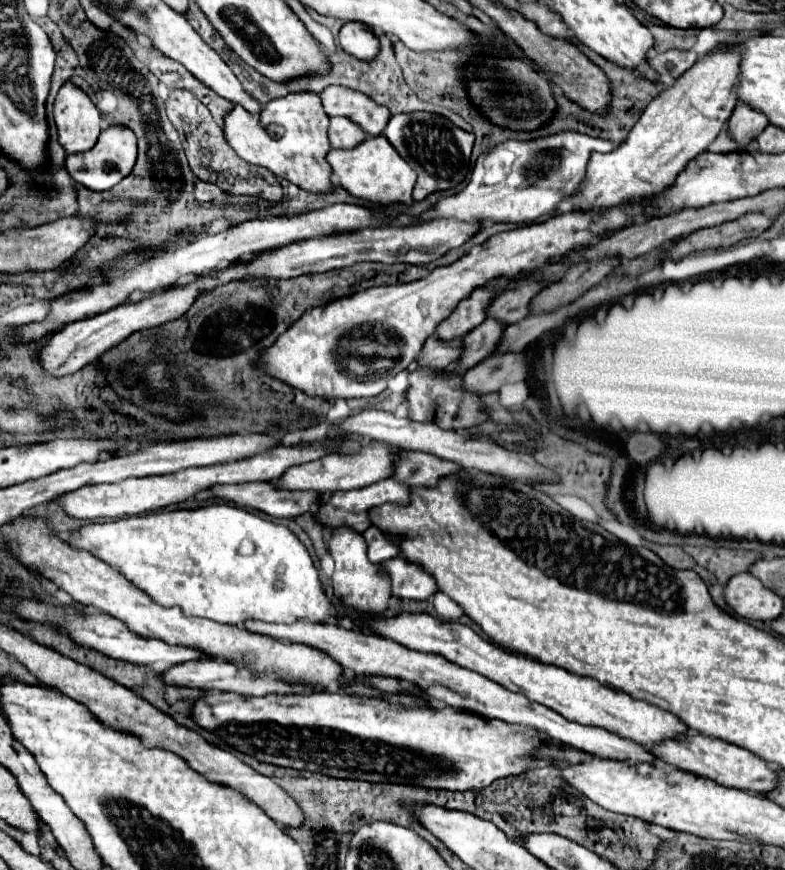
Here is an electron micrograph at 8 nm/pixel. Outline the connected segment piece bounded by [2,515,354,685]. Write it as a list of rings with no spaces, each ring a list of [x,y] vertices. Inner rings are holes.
[[[20,515],[12,519],[10,525],[12,525],[10,533],[2,533],[2,549],[10,551],[12,557],[18,559],[26,569],[36,571],[40,577],[52,581],[58,589],[68,593],[74,599],[74,603],[94,607],[100,613],[116,617],[124,621],[126,625],[130,625],[134,633],[142,633],[142,637],[158,637],[166,641],[168,645],[194,647],[214,659],[230,661],[234,665],[246,665],[254,671],[290,673],[290,677],[308,679],[308,681],[324,683],[324,685],[336,679],[354,677],[346,673],[342,665],[334,663],[330,655],[318,649],[312,649],[308,645],[290,643],[290,641],[284,643],[284,641],[260,635],[260,633],[234,627],[234,625],[222,625],[210,619],[190,617],[190,615],[184,615],[182,609],[178,607],[162,607],[150,601],[150,597],[146,597],[142,589],[130,585],[130,581],[126,581],[116,569],[106,565],[102,559],[98,559],[90,551],[74,549],[66,541],[56,537],[56,533],[48,527],[48,519]]]

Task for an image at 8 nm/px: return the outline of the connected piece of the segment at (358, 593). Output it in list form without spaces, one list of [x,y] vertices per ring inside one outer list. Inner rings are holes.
[[[350,527],[334,529],[328,543],[328,551],[336,563],[336,569],[332,573],[334,593],[344,603],[344,607],[354,609],[358,613],[382,613],[388,607],[388,599],[392,597],[390,577],[380,569],[380,565],[368,561],[364,537],[360,533],[354,533],[354,529]]]

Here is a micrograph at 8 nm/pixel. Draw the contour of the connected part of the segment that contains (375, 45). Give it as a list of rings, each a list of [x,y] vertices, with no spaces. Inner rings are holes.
[[[344,25],[338,43],[348,55],[360,61],[372,61],[380,51],[378,37],[366,25]]]

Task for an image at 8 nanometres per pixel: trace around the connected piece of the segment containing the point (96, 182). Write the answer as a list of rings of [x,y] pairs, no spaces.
[[[108,127],[100,133],[98,143],[90,151],[70,155],[66,159],[66,169],[80,185],[84,185],[92,191],[108,191],[114,185],[118,185],[132,171],[134,161],[136,161],[136,137],[134,137],[132,129]]]

